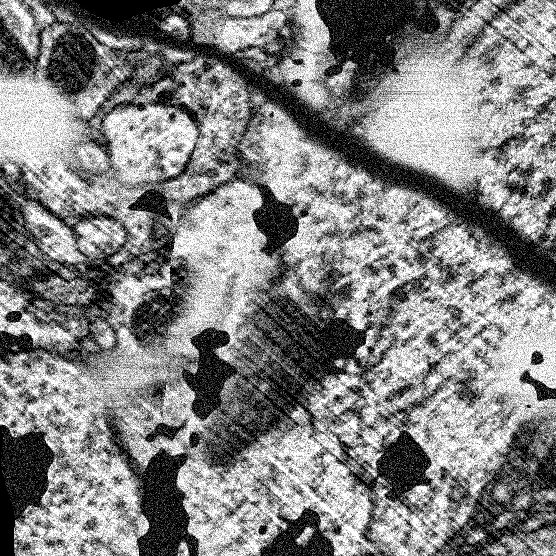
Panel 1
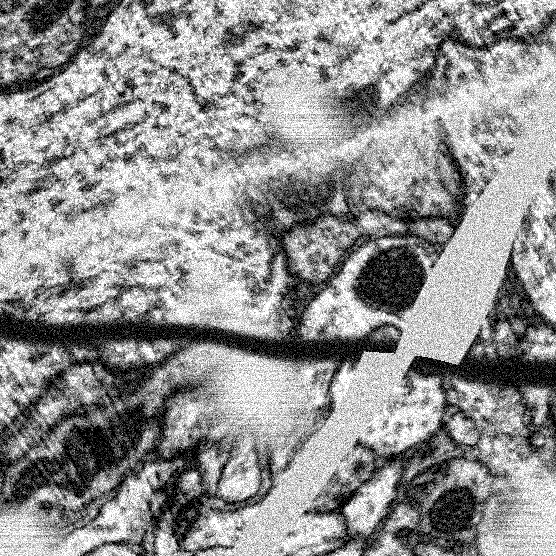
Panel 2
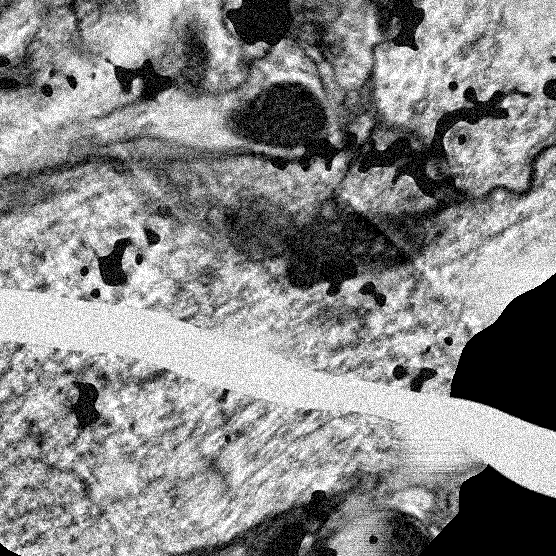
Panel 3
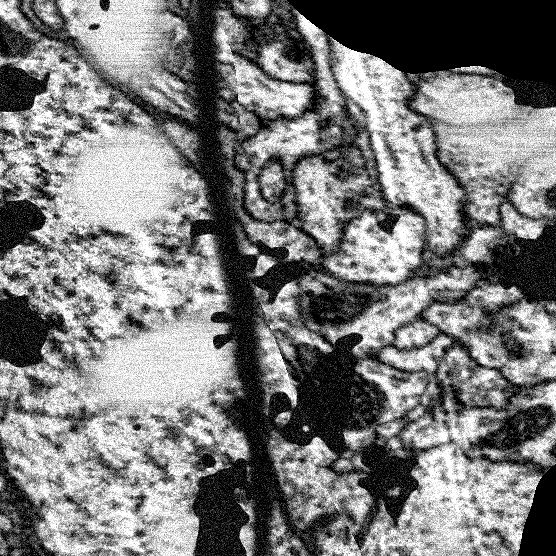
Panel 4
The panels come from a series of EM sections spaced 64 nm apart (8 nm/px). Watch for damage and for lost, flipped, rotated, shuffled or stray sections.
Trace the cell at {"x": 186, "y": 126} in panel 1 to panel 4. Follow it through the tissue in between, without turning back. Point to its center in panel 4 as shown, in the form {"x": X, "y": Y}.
{"x": 382, "y": 247}

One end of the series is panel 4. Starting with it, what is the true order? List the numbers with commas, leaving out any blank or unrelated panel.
4, 3, 2, 1

